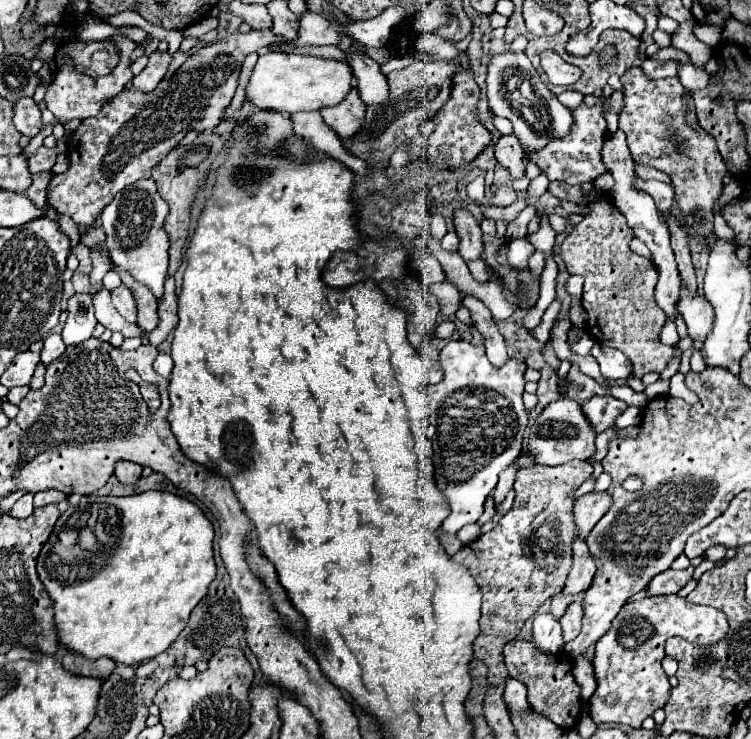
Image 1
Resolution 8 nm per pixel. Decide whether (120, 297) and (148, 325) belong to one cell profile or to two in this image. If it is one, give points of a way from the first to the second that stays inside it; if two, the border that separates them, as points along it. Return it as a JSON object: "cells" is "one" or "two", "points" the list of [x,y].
{"cells":"two","points":[[122,285],[124,287],[127,287],[127,290],[130,290],[131,294],[134,296],[135,308],[137,309],[136,323]]}

